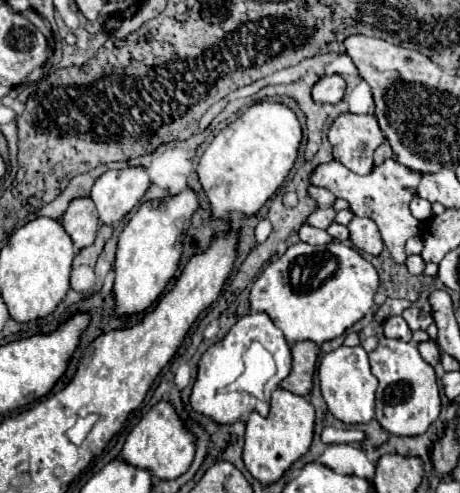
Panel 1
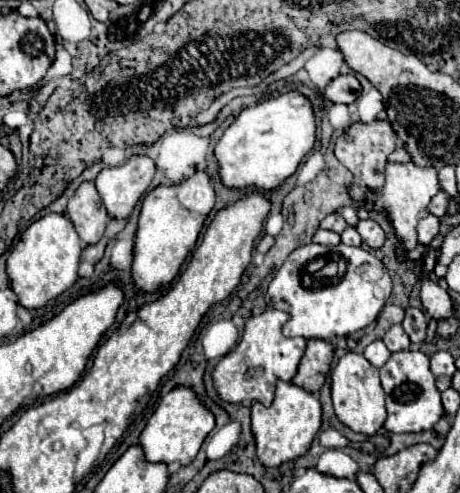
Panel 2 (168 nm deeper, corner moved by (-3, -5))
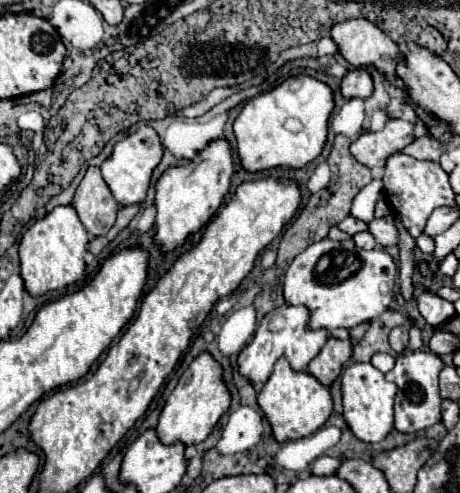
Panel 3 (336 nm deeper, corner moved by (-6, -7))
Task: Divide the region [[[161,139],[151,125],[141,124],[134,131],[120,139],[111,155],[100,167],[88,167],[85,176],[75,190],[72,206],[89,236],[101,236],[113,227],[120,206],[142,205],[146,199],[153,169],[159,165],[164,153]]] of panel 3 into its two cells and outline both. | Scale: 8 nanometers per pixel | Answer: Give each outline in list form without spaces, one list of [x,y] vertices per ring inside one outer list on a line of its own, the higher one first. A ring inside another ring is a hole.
[[[141,124],[135,127],[134,131],[126,135],[124,139],[120,139],[111,151],[111,155],[103,161],[100,170],[105,179],[105,183],[113,197],[117,200],[120,206],[126,205],[142,205],[146,199],[147,189],[151,182],[153,169],[159,165],[164,153],[164,147],[161,139],[151,125]]]
[[[88,167],[75,190],[72,206],[89,236],[101,236],[113,227],[119,203],[103,179],[100,167]]]

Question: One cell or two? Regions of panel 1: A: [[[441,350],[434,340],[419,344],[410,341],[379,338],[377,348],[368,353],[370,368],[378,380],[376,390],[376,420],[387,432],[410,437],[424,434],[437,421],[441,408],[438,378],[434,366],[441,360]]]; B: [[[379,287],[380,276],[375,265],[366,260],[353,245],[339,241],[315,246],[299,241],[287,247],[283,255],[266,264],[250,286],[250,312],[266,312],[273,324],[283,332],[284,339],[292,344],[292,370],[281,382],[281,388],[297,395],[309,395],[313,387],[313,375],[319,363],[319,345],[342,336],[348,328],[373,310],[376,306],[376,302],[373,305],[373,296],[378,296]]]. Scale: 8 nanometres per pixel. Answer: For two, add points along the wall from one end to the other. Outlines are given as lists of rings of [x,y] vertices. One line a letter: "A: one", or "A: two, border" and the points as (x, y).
A: two, border (418, 344), (417, 349), (420, 355), (432, 367)
B: two, border (292, 345), (296, 341), (303, 339), (310, 339), (318, 345)

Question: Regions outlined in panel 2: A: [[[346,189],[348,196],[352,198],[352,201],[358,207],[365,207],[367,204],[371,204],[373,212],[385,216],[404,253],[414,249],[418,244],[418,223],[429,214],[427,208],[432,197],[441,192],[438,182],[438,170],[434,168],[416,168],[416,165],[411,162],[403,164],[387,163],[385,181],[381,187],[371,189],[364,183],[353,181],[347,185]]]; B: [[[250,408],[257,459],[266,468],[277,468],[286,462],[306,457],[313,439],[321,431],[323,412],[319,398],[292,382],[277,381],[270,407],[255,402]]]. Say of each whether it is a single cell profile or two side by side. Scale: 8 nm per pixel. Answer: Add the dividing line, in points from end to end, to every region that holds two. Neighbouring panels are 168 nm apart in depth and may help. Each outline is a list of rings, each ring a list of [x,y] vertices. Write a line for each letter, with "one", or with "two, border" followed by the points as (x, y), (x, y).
A: one
B: one

